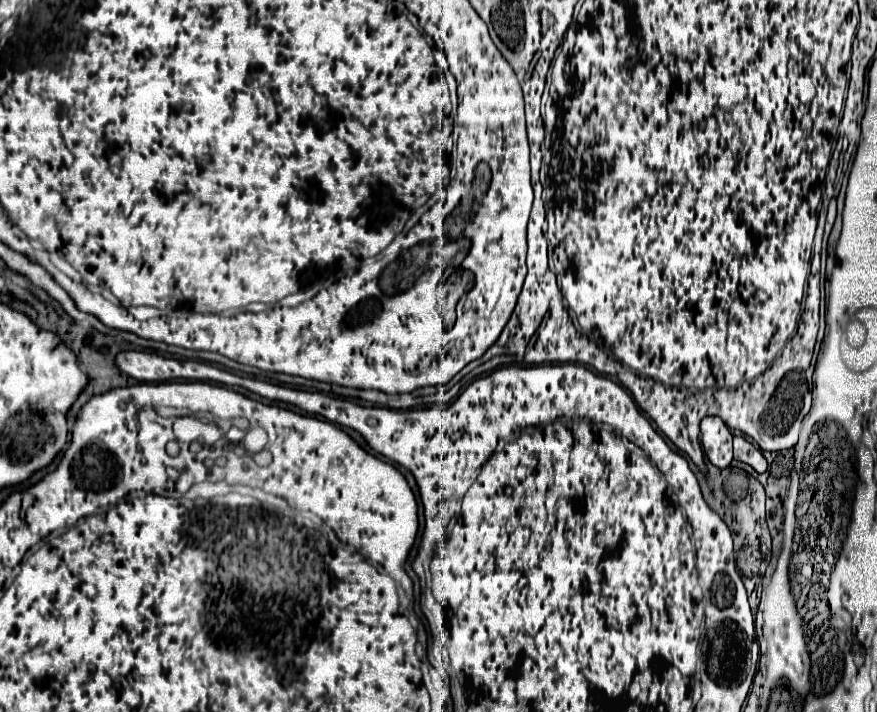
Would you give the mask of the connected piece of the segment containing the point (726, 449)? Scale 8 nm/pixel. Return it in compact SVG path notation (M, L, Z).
M705 417L701 421L701 447L705 457L719 469L729 467L733 461L731 431L719 417Z

